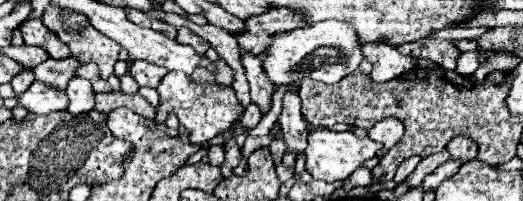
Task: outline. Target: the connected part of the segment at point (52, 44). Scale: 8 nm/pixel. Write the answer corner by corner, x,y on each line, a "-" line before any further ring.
26,19
20,25
20,33
22,33
26,45
38,45
38,47
46,49
52,59
66,59
70,55
68,45
62,43
56,37
56,33
46,29
40,19

